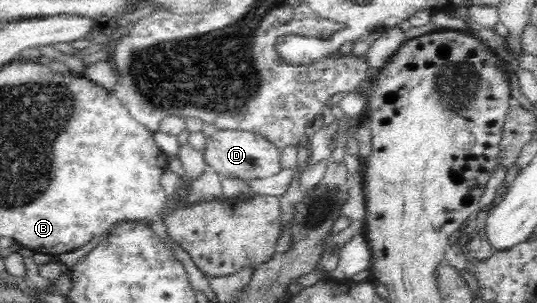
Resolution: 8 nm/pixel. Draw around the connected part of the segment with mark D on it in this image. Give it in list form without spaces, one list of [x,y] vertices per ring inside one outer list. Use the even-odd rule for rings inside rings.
[[[217,130],[207,137],[204,151],[206,164],[221,176],[238,179],[265,179],[281,171],[281,149],[265,136],[247,131]]]

